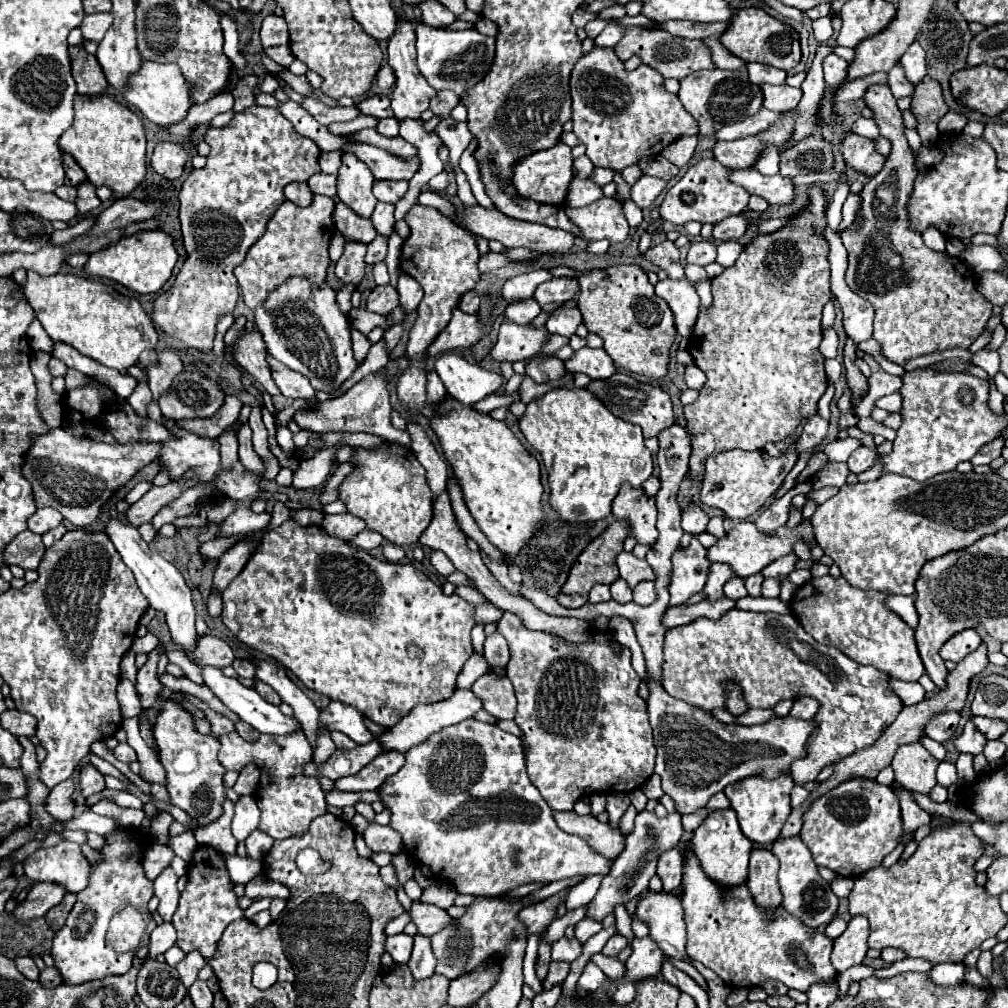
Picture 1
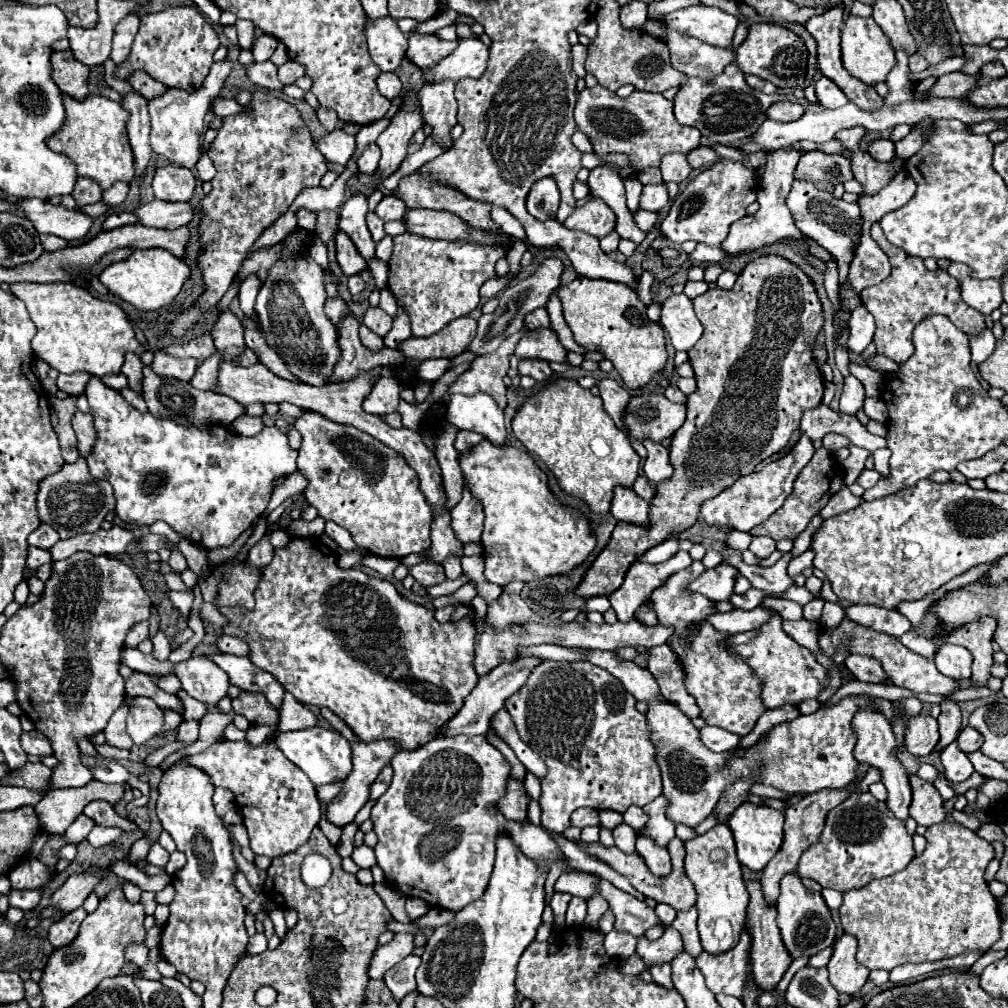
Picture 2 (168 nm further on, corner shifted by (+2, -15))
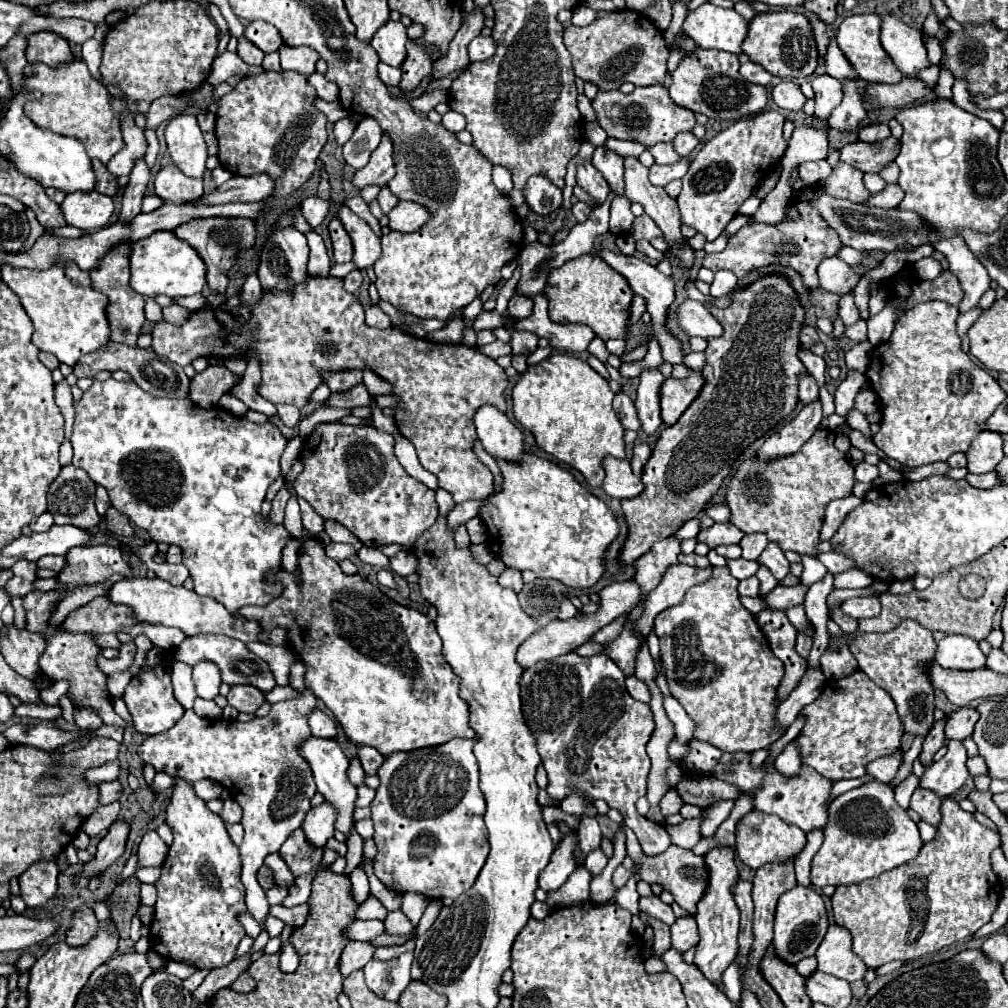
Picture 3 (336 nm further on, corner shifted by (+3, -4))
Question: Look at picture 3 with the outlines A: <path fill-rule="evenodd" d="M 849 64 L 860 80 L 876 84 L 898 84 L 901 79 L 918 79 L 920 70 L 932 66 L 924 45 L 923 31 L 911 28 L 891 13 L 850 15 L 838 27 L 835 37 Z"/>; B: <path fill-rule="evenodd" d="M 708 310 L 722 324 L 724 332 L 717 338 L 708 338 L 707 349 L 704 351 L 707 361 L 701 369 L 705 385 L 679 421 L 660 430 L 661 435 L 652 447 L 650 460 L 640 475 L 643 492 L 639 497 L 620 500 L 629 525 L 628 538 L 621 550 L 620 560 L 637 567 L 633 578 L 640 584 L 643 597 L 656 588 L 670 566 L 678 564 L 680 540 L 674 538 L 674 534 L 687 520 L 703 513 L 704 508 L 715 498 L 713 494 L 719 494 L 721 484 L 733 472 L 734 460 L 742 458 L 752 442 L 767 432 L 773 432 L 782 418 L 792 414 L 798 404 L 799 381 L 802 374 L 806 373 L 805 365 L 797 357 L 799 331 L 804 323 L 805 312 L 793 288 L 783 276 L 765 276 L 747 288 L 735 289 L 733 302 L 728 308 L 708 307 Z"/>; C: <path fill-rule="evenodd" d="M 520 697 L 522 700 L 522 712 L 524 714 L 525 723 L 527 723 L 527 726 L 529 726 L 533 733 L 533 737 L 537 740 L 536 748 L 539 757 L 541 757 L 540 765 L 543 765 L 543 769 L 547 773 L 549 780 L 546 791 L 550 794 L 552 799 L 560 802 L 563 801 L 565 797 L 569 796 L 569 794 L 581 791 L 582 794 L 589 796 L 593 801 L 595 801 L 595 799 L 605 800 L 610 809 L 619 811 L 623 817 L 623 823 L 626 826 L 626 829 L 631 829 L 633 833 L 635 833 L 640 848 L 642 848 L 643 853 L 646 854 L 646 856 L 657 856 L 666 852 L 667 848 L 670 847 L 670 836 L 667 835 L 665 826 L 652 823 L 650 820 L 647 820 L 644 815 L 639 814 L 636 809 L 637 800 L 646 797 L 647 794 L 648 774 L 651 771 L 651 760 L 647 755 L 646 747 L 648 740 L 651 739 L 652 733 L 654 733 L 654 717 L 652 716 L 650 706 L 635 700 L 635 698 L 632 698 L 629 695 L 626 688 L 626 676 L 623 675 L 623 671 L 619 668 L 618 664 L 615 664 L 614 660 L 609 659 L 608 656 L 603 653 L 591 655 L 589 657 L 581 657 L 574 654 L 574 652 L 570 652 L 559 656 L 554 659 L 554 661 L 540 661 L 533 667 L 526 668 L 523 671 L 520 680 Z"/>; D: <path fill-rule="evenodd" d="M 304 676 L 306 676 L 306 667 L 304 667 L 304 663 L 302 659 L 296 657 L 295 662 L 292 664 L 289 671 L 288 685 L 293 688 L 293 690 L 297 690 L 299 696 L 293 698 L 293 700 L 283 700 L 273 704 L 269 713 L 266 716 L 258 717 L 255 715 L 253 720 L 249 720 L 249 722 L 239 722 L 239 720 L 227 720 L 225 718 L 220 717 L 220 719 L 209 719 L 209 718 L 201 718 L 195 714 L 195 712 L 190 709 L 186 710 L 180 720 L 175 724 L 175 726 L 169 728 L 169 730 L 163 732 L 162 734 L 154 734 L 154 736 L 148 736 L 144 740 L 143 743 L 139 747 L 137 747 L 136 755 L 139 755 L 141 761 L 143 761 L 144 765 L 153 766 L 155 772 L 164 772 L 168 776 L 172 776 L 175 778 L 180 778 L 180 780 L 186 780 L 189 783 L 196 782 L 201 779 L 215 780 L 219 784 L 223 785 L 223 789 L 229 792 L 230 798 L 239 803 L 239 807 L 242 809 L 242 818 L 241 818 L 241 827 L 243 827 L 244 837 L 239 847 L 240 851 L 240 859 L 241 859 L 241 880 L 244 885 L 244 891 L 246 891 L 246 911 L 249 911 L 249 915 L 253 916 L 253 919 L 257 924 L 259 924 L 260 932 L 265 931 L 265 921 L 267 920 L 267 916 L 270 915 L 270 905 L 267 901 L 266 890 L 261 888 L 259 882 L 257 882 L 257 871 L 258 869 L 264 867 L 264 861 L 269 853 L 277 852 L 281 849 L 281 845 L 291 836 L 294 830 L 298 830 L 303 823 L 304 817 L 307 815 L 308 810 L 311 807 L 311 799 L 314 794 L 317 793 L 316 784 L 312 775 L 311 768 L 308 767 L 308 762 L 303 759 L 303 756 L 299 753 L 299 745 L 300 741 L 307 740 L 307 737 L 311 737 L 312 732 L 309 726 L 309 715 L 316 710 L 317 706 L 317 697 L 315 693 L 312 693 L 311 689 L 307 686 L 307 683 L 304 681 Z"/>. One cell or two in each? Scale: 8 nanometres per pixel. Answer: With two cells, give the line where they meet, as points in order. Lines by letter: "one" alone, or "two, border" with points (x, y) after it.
A: two, border (880, 15), (880, 45), (904, 77)
B: two, border (673, 536), (659, 539), (634, 563)
C: one
D: one

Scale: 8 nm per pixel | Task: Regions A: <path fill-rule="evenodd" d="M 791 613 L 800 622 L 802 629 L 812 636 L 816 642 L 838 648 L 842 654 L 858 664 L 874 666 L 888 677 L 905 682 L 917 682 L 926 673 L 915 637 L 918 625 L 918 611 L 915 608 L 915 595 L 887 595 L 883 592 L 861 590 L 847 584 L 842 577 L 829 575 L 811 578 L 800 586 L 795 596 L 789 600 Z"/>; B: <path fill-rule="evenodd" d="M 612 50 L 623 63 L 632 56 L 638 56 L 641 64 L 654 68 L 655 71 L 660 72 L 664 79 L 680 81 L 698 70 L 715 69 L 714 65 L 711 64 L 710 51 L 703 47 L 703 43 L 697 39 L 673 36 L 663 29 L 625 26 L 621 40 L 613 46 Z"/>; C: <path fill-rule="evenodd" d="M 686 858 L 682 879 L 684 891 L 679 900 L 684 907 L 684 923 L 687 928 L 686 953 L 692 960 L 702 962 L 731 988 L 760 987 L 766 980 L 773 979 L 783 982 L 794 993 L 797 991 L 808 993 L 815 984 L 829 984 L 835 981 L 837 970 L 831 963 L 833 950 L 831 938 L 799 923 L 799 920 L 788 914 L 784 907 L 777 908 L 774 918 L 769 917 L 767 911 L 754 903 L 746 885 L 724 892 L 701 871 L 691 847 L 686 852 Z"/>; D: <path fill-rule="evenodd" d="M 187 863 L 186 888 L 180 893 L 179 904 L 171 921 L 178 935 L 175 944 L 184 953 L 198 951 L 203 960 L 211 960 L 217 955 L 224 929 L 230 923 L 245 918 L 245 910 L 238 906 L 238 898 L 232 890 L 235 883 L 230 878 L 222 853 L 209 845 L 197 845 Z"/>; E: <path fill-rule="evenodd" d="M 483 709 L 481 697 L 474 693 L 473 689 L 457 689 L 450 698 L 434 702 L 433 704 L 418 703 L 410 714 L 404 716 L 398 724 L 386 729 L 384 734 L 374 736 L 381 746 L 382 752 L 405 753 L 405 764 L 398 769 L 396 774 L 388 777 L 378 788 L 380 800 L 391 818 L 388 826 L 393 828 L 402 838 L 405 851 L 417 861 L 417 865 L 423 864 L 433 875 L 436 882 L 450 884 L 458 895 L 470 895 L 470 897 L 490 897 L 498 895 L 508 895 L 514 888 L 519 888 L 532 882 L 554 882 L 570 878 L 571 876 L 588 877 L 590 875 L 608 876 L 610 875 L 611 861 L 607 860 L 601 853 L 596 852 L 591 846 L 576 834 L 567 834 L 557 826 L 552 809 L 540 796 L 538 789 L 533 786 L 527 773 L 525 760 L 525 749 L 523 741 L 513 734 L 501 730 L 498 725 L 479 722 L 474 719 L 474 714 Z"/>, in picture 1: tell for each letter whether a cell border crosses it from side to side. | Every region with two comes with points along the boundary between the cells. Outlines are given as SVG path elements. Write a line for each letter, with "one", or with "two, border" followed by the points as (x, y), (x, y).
A: two, border (886, 594), (882, 604), (914, 629)
B: one
C: one
D: one
E: two, border (473, 718), (462, 719), (452, 725), (442, 727), (404, 752)

